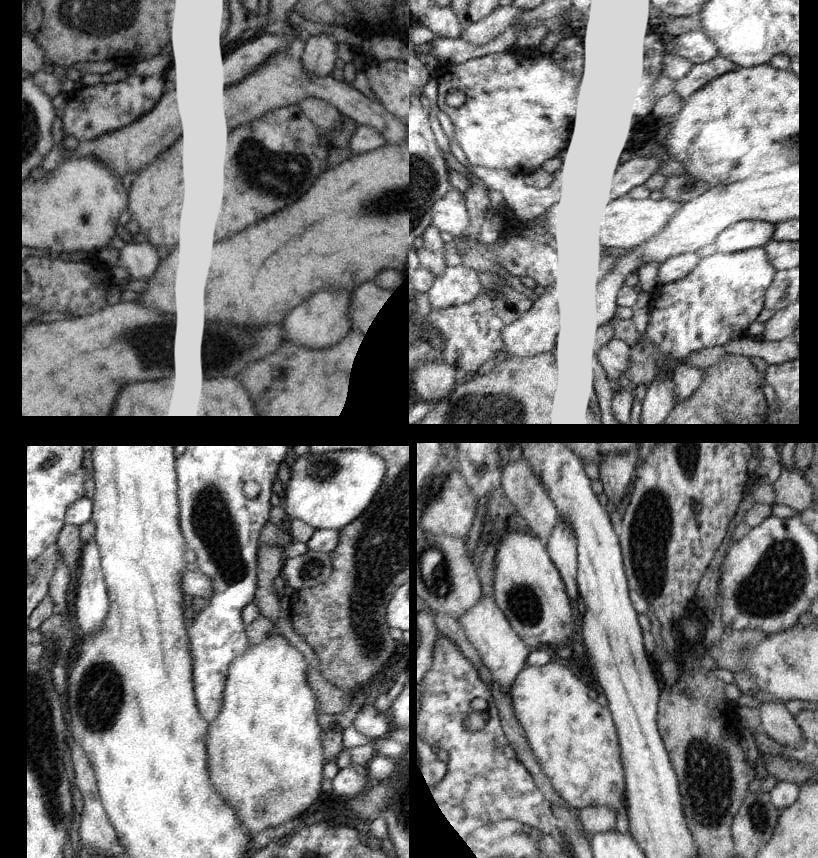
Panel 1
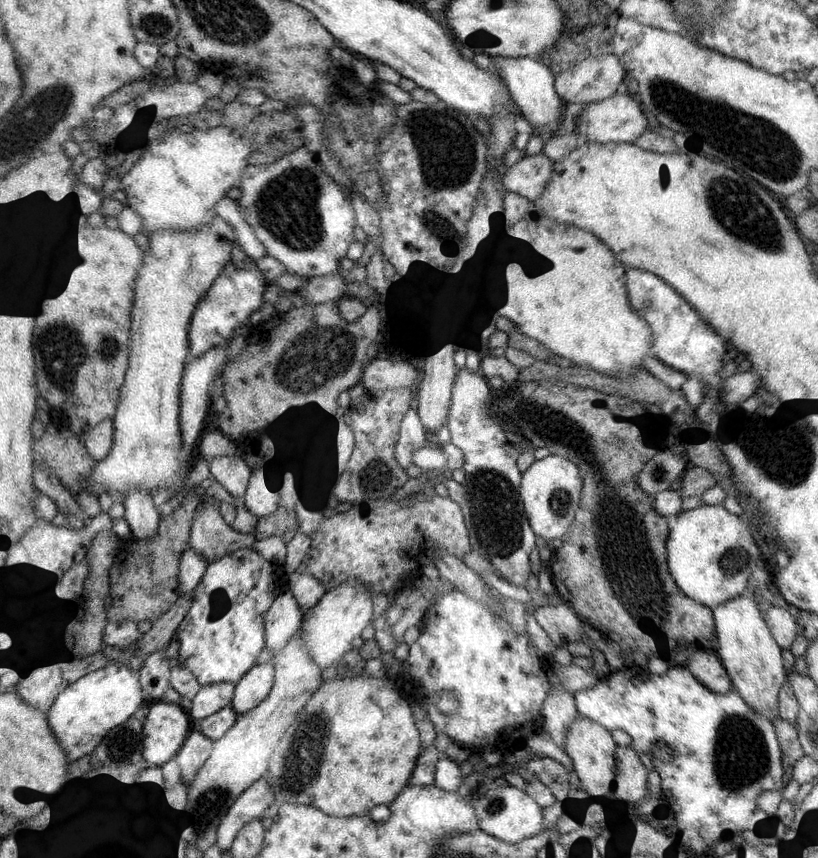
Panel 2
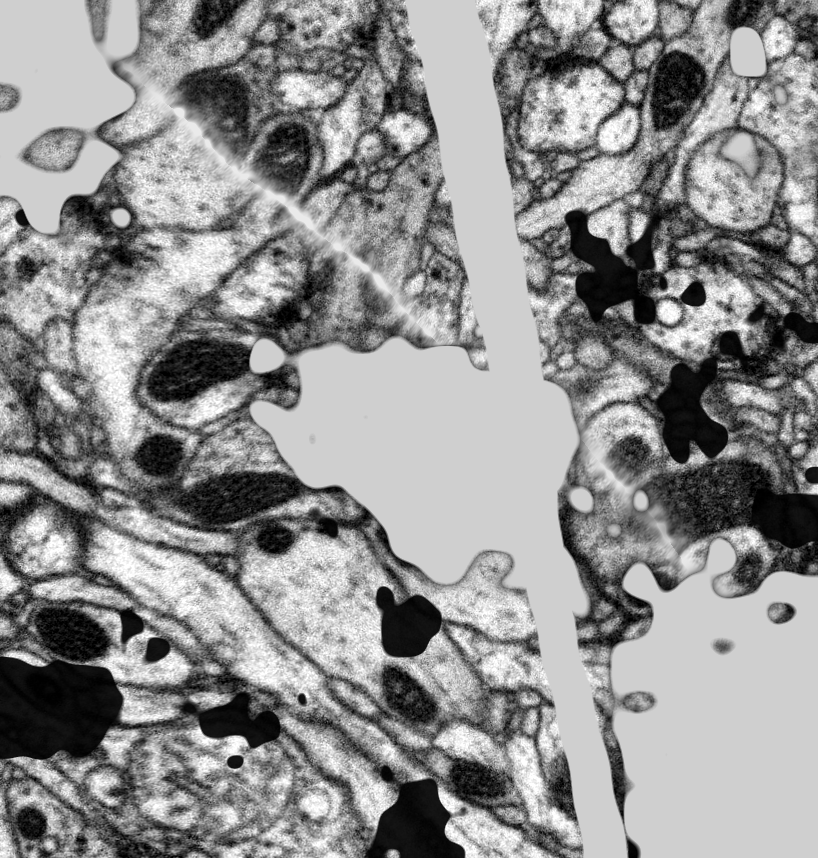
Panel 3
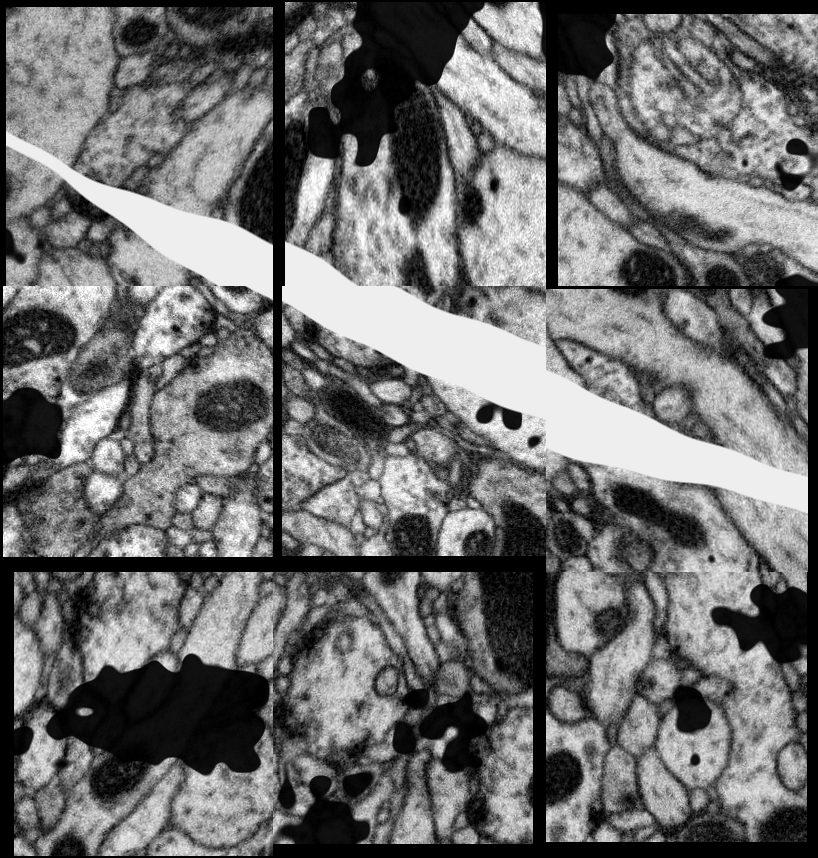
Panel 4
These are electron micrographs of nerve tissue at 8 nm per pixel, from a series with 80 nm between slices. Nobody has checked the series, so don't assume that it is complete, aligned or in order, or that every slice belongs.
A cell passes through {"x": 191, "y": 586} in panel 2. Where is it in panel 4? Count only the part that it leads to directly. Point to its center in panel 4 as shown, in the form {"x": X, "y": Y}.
{"x": 101, "y": 489}

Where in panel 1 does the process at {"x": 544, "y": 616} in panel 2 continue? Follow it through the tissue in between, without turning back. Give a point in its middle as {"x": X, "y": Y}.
{"x": 411, "y": 75}

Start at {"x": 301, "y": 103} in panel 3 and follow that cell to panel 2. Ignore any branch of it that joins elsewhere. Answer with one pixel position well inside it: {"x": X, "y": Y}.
{"x": 139, "y": 512}

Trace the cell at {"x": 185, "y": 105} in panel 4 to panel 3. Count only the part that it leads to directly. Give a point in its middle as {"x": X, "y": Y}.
{"x": 58, "y": 337}

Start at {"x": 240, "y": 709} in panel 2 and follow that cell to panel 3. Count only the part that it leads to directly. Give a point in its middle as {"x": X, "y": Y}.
{"x": 619, "y": 132}

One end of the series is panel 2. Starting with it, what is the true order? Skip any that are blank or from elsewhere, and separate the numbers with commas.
2, 1, 4, 3

